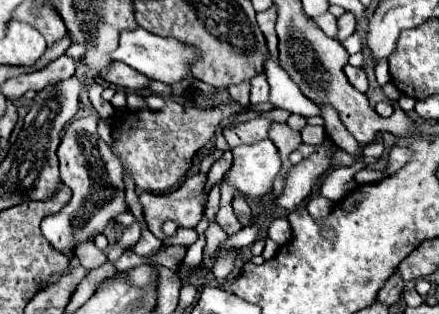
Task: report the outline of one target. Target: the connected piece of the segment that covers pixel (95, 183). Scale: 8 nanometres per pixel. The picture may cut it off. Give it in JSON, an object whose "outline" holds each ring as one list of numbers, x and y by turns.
{"outline":[[87,116,73,120,65,126,65,134,61,138,59,150,59,168,61,168,61,180,65,186,71,188,73,198,71,202,61,210,61,214,47,216,41,222,41,230,51,240,57,250,61,252,73,252,73,248,85,240,95,238,95,234,103,232,109,220,115,216,127,212,125,202,125,188,121,180,121,162,109,146,99,138,97,134,97,116]]}

